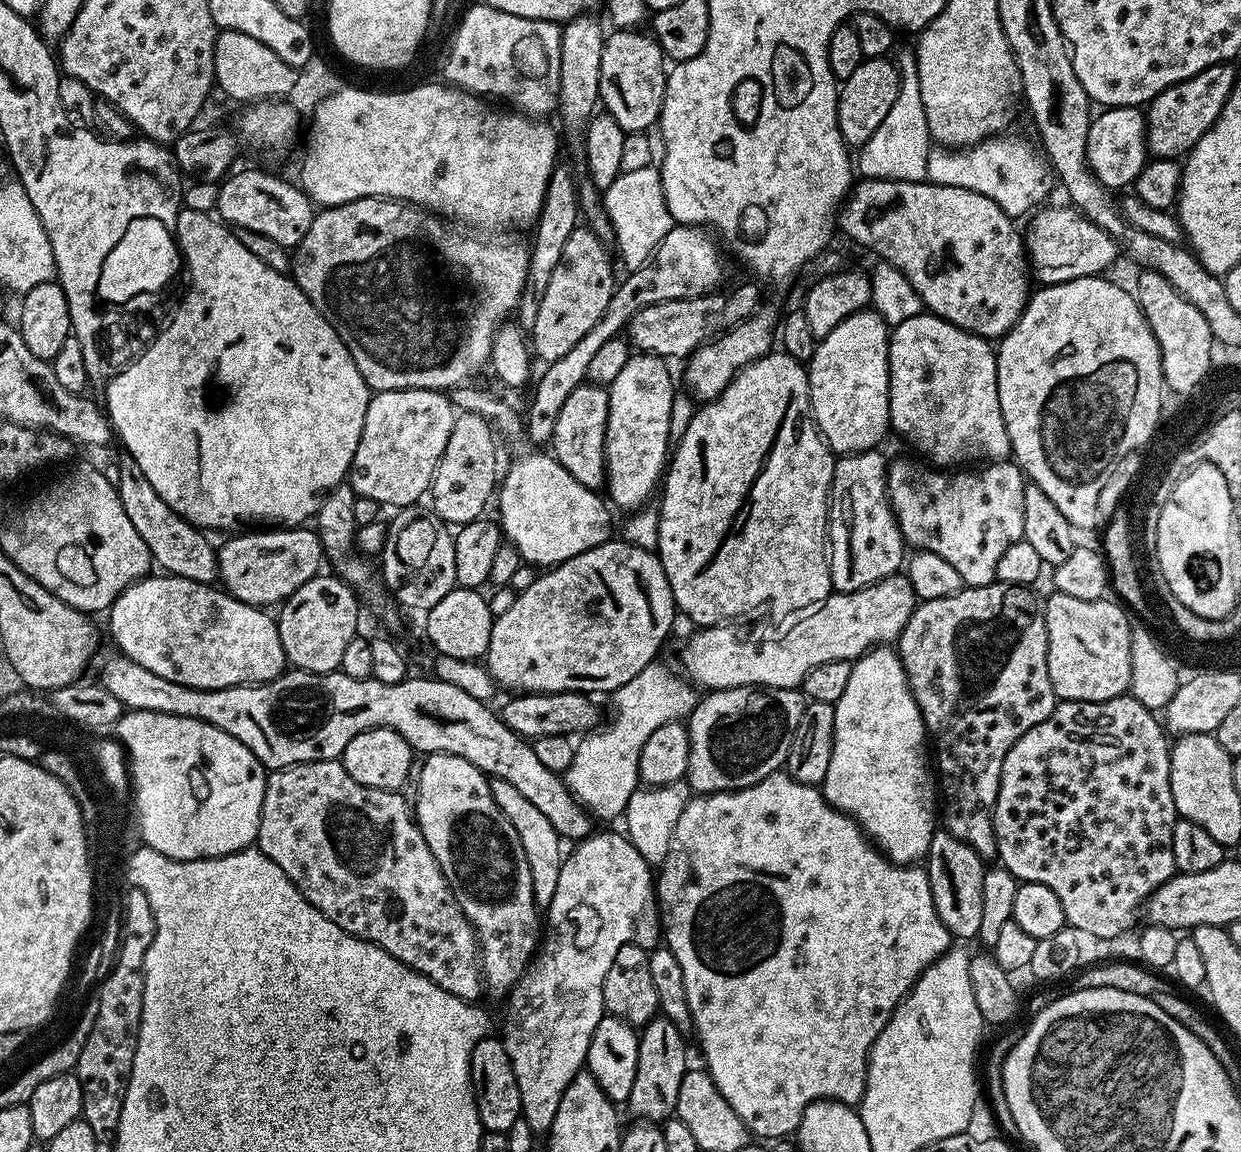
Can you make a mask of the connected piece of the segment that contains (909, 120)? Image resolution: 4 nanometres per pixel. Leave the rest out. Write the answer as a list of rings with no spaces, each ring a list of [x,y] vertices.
[[[912,94],[909,100],[901,98],[894,102],[892,115],[882,118],[882,126],[878,126],[878,130],[874,130],[874,134],[870,134],[868,141],[858,150],[858,172],[861,177],[898,182],[928,180],[927,160],[934,147],[934,141],[921,115],[923,111],[919,94]]]

